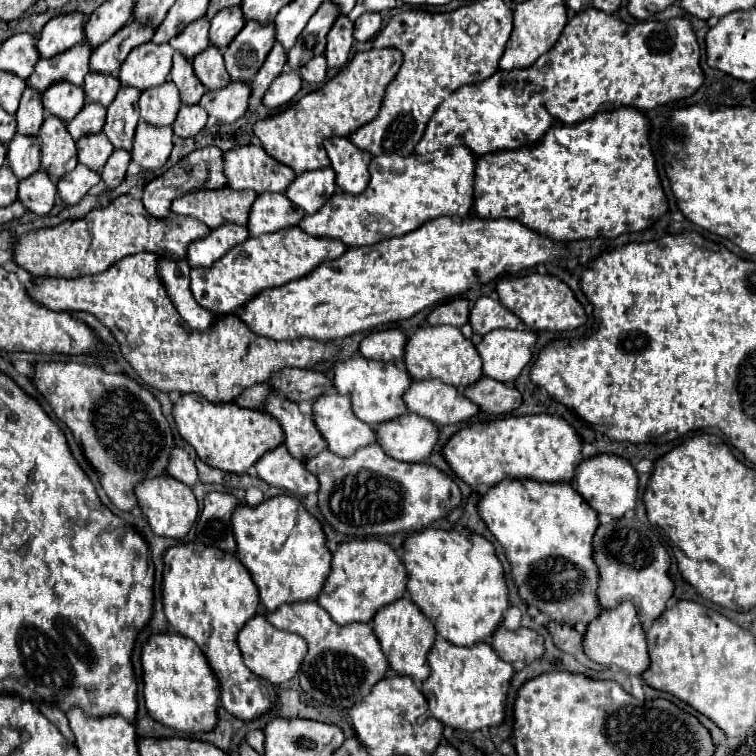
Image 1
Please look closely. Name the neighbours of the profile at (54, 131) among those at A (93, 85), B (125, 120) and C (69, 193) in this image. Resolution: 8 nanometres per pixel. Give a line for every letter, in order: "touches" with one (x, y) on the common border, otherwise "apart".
A: apart
B: apart
C: touches (66, 174)

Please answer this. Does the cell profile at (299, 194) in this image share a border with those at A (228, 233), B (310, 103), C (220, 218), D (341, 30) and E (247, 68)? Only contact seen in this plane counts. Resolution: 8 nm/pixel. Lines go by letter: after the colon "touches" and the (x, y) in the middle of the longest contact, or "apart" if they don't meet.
A: apart
B: touches (313, 170)
C: apart
D: apart
E: apart

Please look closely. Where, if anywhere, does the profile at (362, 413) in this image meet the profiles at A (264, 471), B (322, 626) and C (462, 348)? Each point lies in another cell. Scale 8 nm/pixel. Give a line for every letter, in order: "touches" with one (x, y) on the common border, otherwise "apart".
A: apart
B: apart
C: touches (408, 372)

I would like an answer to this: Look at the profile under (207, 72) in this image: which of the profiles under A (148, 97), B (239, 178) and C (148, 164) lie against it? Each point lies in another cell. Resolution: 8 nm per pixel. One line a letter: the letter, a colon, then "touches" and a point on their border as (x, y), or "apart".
A: apart
B: apart
C: apart

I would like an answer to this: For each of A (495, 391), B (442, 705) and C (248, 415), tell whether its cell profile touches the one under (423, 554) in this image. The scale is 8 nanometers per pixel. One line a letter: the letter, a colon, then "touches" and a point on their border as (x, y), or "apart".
A: apart
B: touches (458, 644)
C: apart

